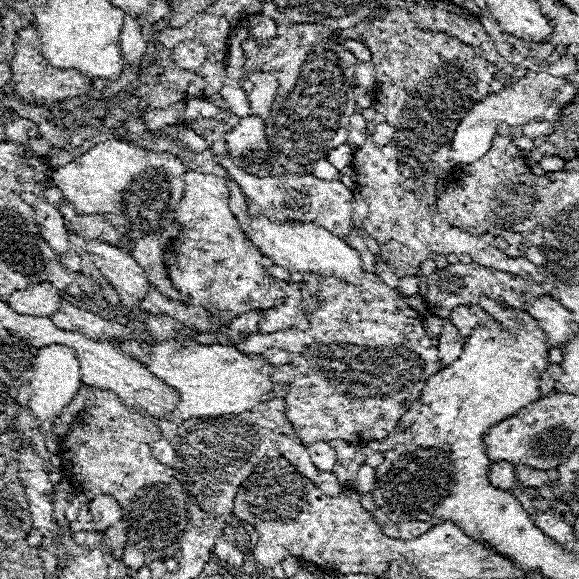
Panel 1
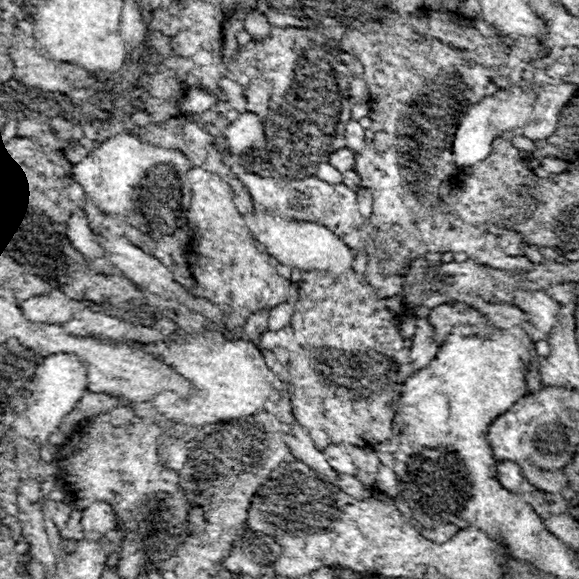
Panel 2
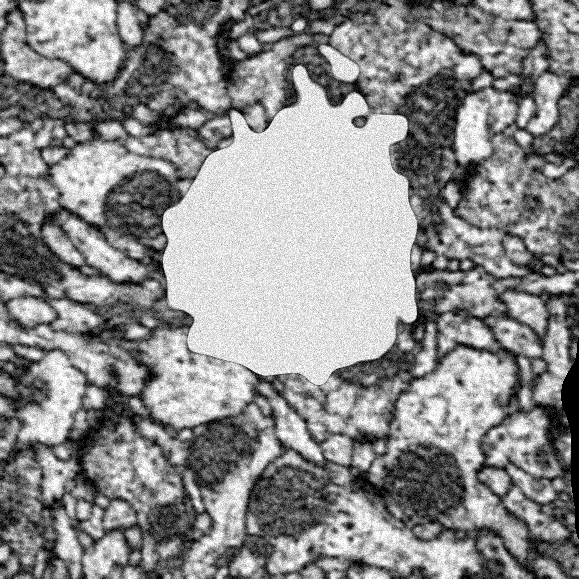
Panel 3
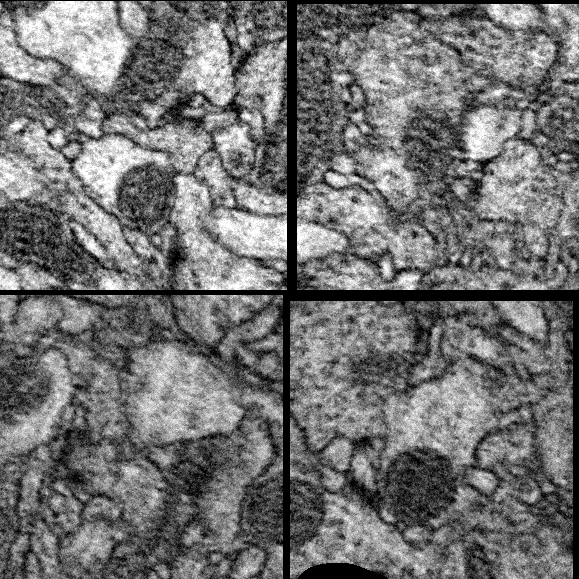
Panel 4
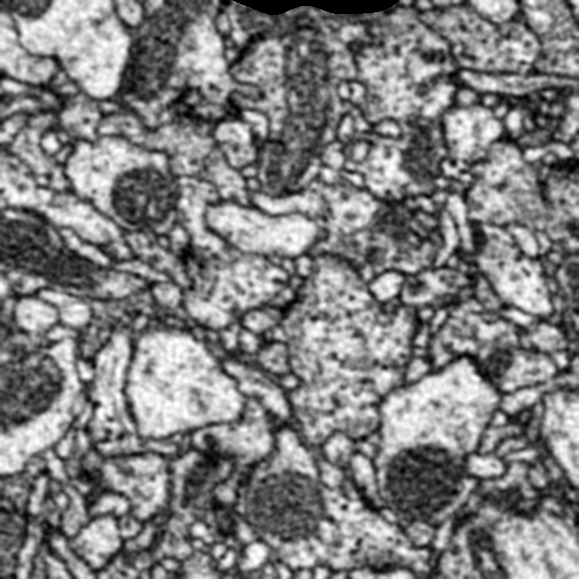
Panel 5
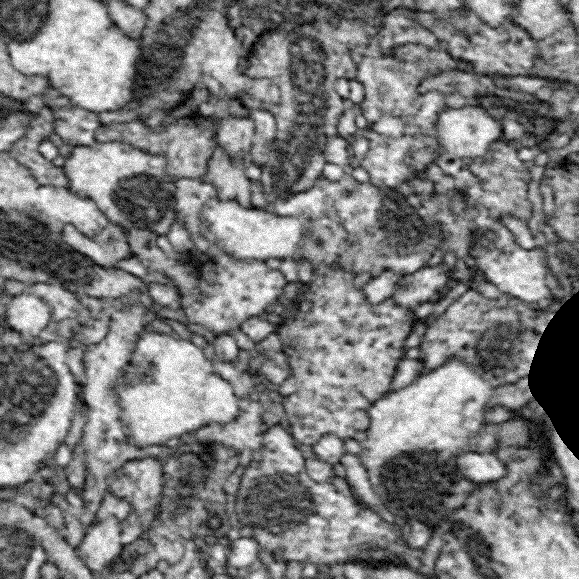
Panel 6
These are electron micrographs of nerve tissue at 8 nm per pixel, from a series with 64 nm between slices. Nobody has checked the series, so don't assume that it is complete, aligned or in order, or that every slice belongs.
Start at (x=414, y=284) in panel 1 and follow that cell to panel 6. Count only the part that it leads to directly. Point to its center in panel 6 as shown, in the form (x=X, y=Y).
(x=378, y=290)

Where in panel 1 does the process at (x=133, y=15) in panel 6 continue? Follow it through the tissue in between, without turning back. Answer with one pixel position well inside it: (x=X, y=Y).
(x=133, y=48)

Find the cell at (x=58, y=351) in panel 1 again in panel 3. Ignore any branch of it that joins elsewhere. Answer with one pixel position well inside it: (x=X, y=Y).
(x=50, y=397)

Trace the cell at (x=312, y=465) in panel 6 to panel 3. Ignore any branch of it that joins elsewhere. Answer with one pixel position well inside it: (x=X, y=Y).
(x=340, y=475)

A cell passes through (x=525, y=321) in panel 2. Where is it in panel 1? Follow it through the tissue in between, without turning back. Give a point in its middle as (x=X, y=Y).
(x=500, y=315)

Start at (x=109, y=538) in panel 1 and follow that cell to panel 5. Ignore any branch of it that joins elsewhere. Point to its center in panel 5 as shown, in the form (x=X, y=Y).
(x=130, y=528)

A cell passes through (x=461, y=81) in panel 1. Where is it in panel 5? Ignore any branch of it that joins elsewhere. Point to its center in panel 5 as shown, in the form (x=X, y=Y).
(x=395, y=67)

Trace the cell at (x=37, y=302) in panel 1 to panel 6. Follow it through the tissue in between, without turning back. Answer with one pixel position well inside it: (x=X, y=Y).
(x=28, y=315)

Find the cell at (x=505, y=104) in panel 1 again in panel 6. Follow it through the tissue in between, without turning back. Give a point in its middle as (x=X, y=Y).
(x=467, y=132)

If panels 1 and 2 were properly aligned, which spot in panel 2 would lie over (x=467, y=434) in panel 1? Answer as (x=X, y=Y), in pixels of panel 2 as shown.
(x=466, y=434)

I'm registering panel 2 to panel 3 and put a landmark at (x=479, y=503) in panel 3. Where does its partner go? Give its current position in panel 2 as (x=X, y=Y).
(x=490, y=499)

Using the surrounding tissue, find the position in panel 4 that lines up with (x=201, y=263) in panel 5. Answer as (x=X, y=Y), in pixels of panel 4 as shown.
(x=192, y=267)

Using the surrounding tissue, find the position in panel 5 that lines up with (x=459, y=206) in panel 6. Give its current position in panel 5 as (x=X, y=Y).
(x=461, y=210)

